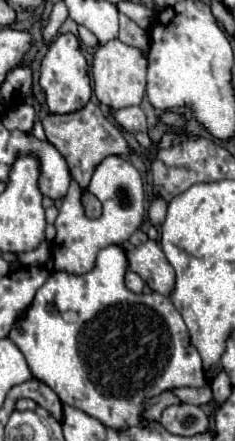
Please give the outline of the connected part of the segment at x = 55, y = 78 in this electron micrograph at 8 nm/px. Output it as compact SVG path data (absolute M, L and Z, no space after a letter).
M59 34L57 40L49 46L43 62L39 86L45 94L45 102L51 114L69 114L81 110L91 98L91 80L87 70L87 60L79 50L79 40L73 34Z

